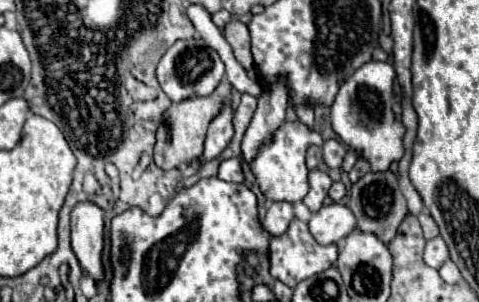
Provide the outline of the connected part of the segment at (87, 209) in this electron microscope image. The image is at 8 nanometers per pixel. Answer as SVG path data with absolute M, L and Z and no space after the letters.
M79 202L71 210L71 248L93 280L103 278L103 210L93 202Z

